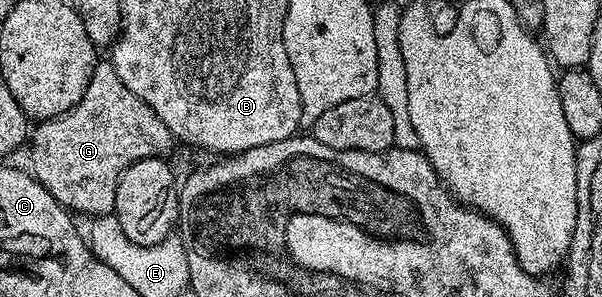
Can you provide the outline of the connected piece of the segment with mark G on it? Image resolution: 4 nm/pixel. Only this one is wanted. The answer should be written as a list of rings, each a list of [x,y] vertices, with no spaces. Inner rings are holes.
[[[103,60],[95,65],[84,96],[68,113],[33,127],[28,150],[30,146],[34,177],[59,204],[75,215],[101,216],[114,213],[118,177],[140,160],[166,156],[175,142],[164,120],[120,80],[113,62]]]

